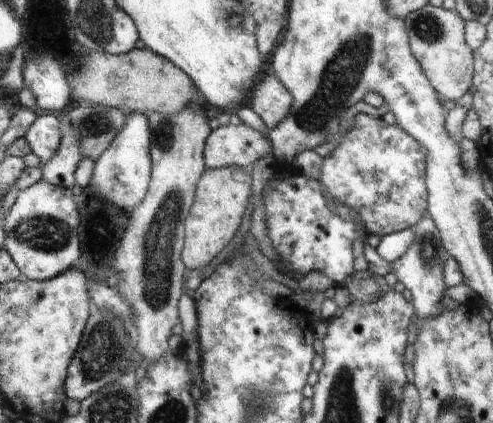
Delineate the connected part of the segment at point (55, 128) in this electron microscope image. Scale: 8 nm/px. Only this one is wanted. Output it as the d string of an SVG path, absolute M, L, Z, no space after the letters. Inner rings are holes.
M39 113L25 136L29 149L38 156L41 166L56 156L62 144L62 115Z

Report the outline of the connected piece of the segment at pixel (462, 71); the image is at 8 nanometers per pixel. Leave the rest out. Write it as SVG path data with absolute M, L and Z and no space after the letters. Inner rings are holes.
M429 3L405 17L405 30L412 55L443 102L459 102L473 86L473 51L465 40L465 22L456 10Z

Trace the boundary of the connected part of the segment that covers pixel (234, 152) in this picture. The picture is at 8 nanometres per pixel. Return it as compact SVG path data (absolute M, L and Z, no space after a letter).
M229 123L214 129L205 140L203 157L207 168L239 166L249 170L258 158L271 149L260 130L246 123Z

